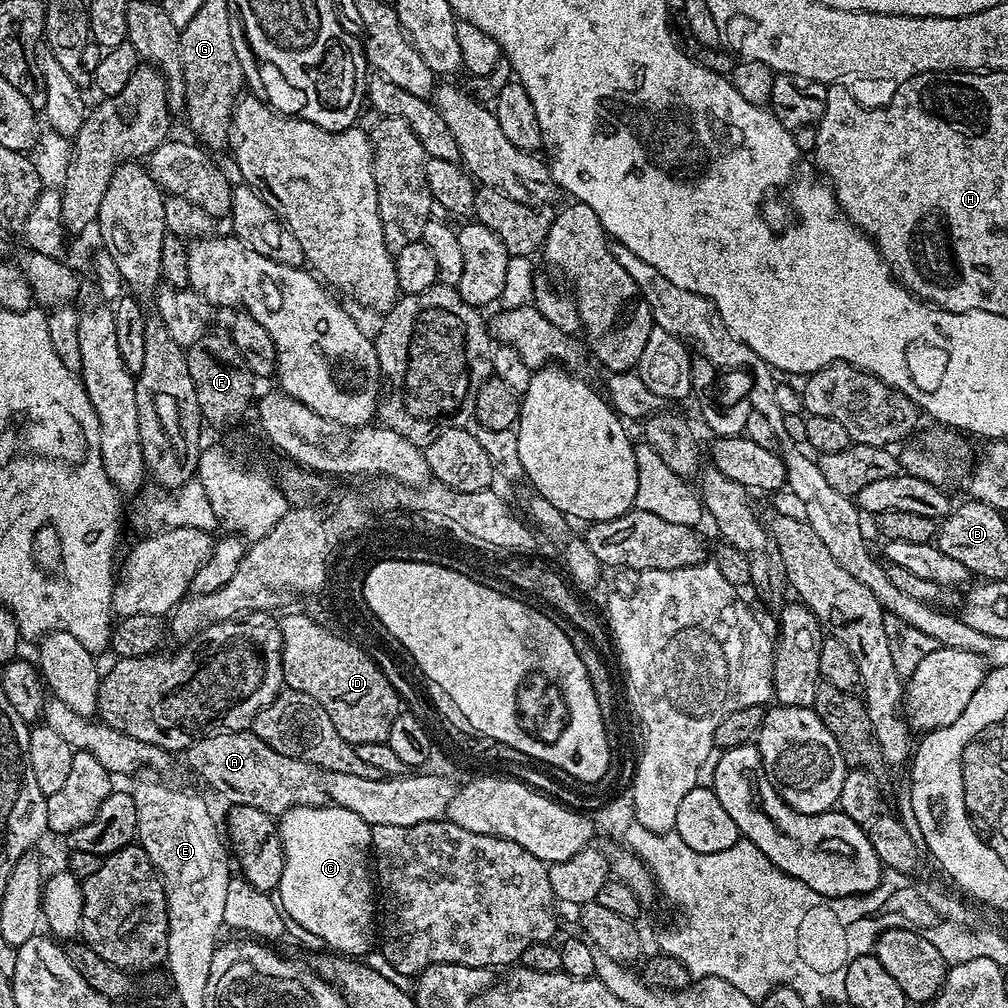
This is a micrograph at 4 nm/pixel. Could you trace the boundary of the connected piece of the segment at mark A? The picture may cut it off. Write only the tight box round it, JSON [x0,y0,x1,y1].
[186,730,326,818]

